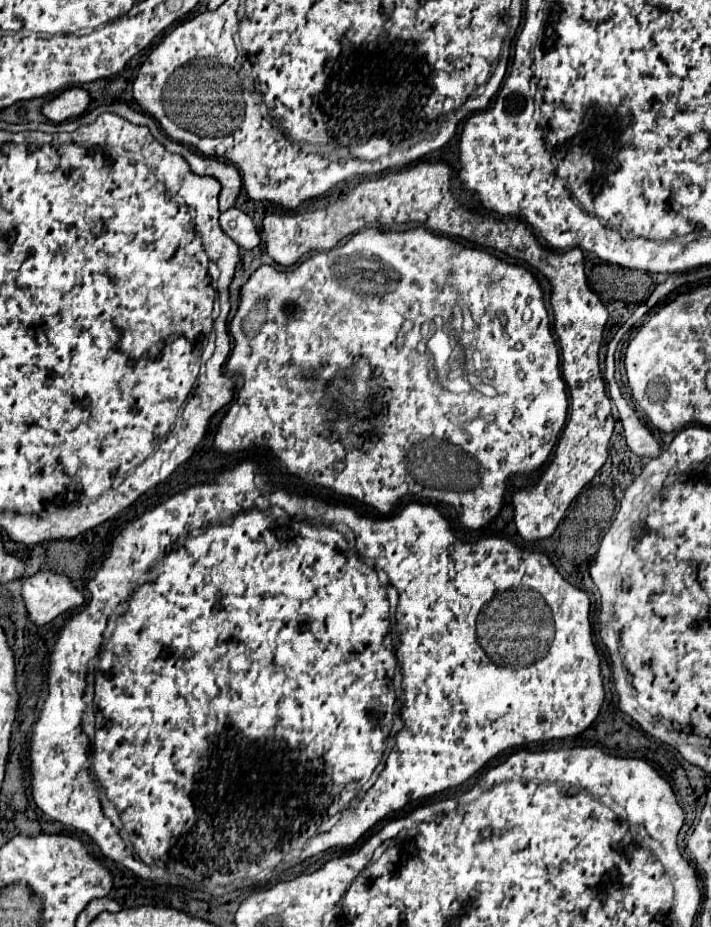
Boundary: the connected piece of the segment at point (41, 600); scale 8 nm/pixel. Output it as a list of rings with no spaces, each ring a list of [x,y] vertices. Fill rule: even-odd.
[[[37,572],[23,584],[23,600],[29,620],[43,626],[59,614],[81,606],[85,598],[65,574]]]

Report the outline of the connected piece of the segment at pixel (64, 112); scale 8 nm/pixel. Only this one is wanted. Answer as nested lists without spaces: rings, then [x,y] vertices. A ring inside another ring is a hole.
[[[69,88],[55,96],[43,106],[43,114],[53,122],[63,122],[69,118],[81,116],[91,102],[91,96],[85,88]]]

